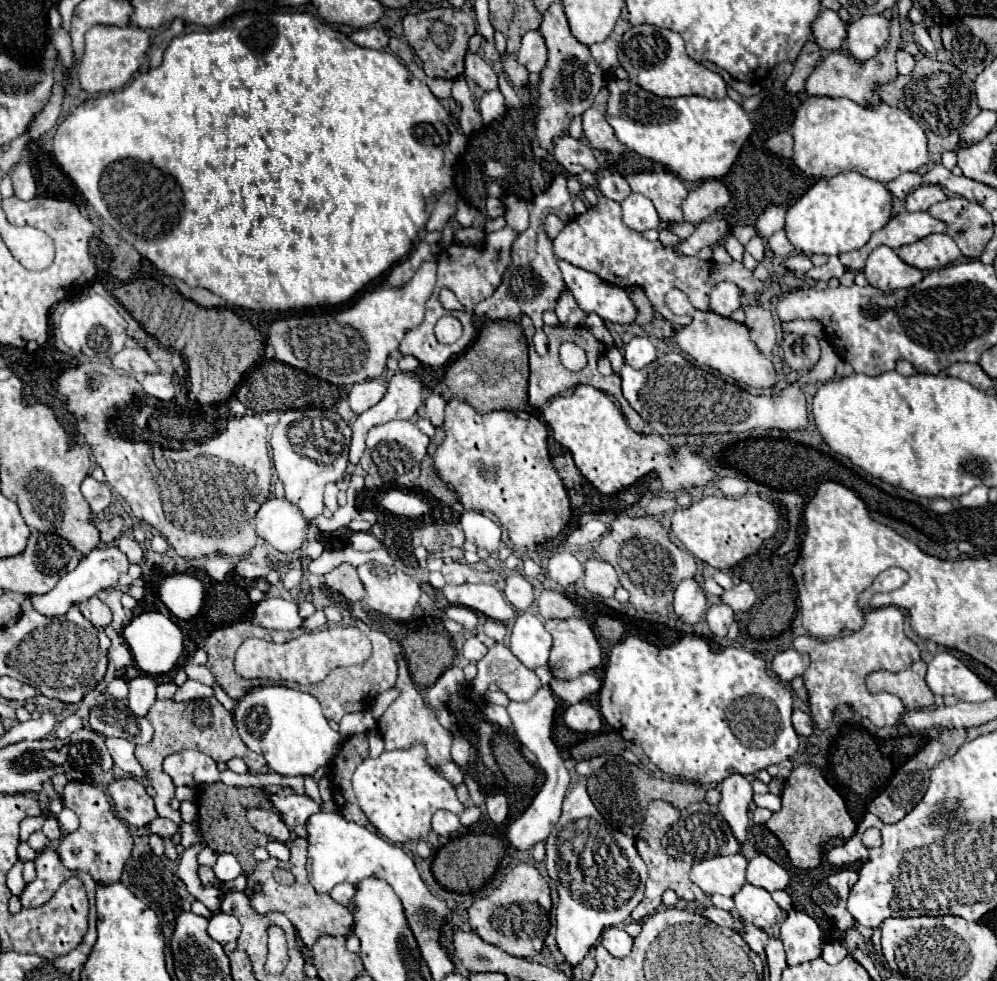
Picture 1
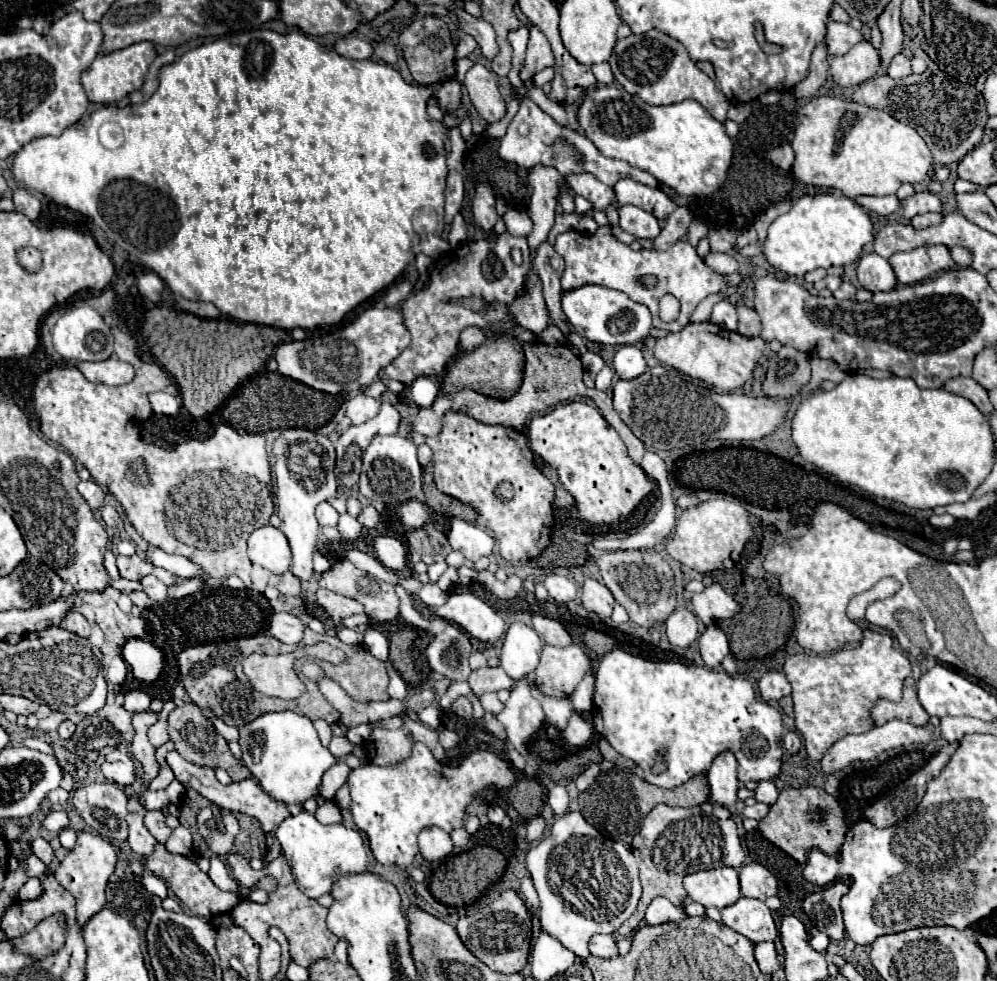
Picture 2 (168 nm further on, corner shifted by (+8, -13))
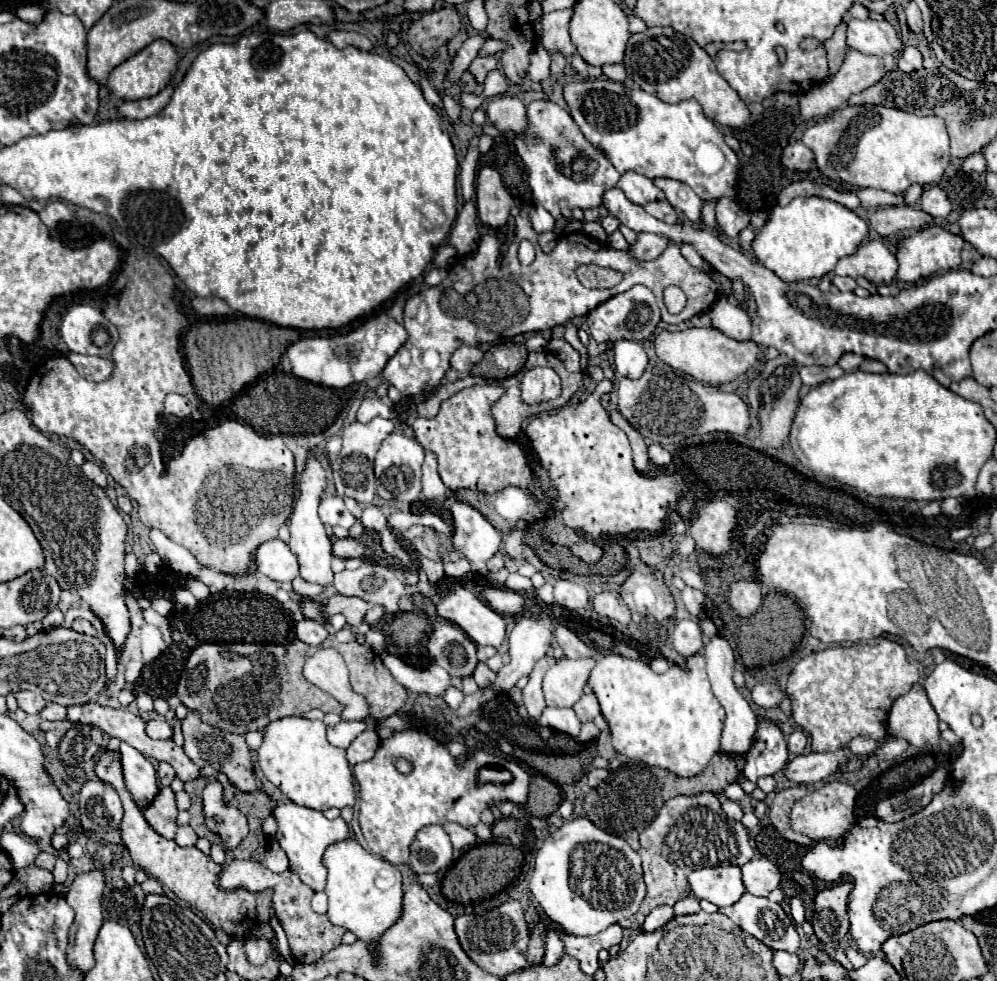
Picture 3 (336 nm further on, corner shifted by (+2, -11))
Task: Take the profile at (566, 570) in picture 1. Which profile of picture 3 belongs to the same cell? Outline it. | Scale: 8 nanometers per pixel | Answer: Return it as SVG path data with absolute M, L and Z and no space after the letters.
M558 580L554 584L554 596L560 606L570 610L582 610L588 604L588 590L570 580Z

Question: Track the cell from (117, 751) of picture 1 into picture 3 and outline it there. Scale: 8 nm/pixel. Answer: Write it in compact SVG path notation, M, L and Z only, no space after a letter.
M126 742L120 744L120 754L122 754L126 786L134 798L134 802L142 808L158 794L156 770L144 754L140 754L136 748L128 746Z

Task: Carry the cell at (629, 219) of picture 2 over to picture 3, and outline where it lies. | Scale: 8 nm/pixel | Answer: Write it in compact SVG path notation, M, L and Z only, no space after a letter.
M654 200L654 202L646 204L644 210L646 210L648 214L652 214L654 218L664 220L664 222L668 222L668 224L674 224L676 218L678 218L676 210L674 210L674 208L670 206L670 202L666 202L666 200Z

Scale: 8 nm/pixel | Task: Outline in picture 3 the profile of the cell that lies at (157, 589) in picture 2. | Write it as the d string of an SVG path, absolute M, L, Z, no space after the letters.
M179 588L174 591L174 599L184 607L189 608L195 608L199 603L193 594L184 588Z

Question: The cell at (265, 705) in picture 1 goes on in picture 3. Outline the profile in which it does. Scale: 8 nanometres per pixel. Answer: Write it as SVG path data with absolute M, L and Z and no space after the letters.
M288 716L270 722L264 732L264 744L258 750L258 766L286 798L322 812L334 806L344 808L356 804L356 784L346 752L326 740L326 726L322 720Z

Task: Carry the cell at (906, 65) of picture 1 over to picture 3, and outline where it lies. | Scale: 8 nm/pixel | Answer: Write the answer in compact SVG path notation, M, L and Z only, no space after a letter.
M908 46L904 48L904 52L898 56L898 70L902 72L914 72L914 70L920 70L922 68L922 54L918 48L914 46Z

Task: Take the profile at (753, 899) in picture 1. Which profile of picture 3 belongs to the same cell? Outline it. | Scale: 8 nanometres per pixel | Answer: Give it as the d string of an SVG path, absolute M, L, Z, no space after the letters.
M744 892L736 904L724 908L722 912L744 932L764 942L770 950L786 950L796 954L800 948L800 936L792 920L780 904L774 904L768 898Z

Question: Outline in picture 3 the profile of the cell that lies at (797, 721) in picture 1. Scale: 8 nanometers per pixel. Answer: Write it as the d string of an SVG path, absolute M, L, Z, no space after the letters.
M794 730L790 736L788 736L788 750L792 754L802 754L804 748L806 748L806 734L802 730Z

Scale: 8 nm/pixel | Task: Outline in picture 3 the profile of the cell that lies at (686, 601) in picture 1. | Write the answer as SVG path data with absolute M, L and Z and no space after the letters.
M686 618L686 620L680 620L674 628L674 634L672 634L672 640L674 640L674 650L682 656L692 656L696 652L702 650L704 646L704 636L702 636L702 630L698 626L698 622Z

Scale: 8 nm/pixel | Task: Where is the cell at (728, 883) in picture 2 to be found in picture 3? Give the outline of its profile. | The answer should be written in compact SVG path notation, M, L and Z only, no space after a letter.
M738 866L700 868L688 876L692 894L698 900L708 900L716 906L732 906L746 892Z

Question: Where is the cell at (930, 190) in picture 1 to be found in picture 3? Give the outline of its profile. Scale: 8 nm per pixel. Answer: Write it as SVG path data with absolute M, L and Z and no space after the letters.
M938 186L924 188L924 194L918 204L924 212L928 212L934 218L946 218L950 214L950 200L948 200L946 192Z

